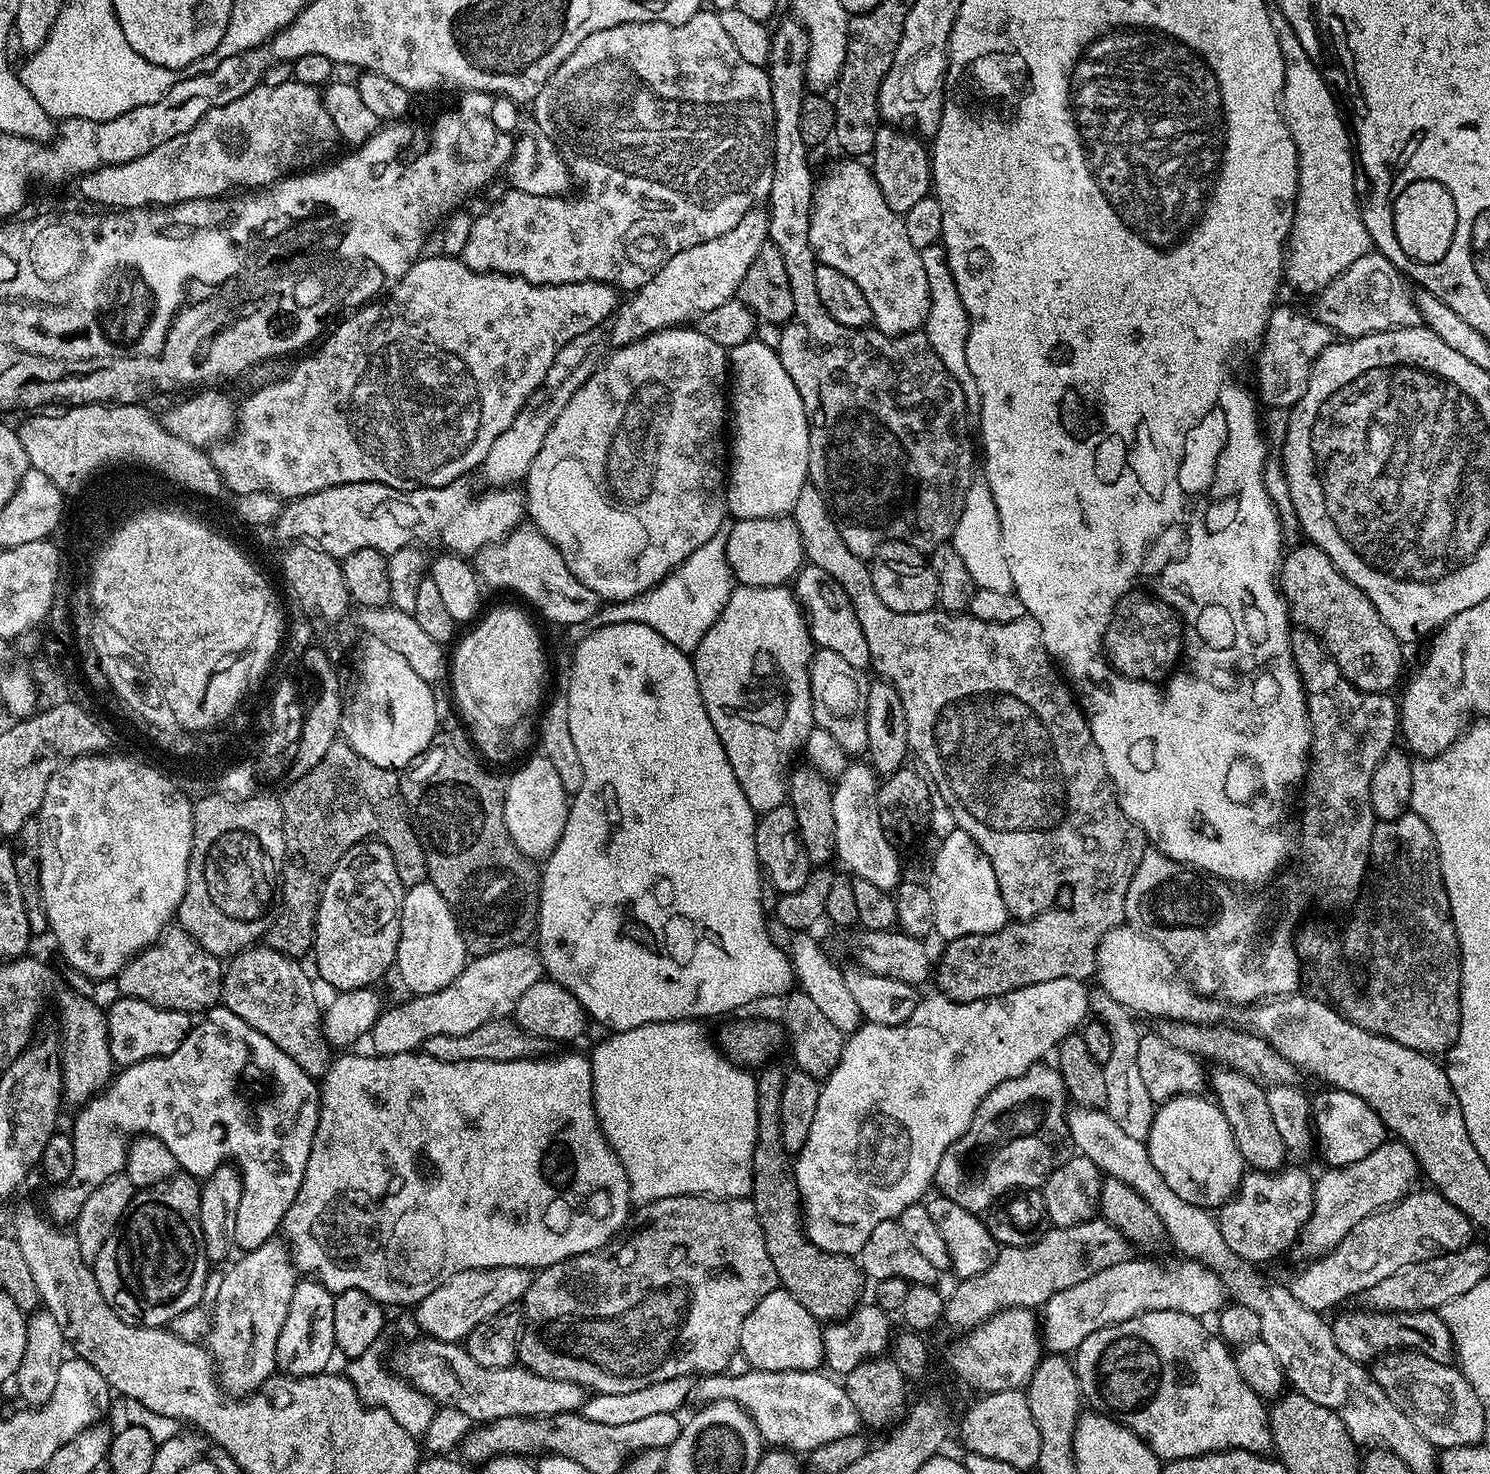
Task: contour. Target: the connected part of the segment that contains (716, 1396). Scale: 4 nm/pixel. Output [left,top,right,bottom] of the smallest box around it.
[694,1370,862,1454]

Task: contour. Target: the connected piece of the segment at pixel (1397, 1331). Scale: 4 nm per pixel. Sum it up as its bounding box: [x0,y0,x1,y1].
[1331,1311,1456,1364]

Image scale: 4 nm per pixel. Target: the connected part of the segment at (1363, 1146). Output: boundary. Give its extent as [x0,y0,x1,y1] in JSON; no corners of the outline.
[1311,1088,1386,1168]

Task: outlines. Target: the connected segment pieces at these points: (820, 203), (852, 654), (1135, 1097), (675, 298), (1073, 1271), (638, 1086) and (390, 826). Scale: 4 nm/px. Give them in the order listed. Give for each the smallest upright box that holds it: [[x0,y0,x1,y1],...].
[[810,158,930,336],[794,563,872,669],[1090,990,1157,1141],[482,211,767,488],[943,1218,1134,1334],[590,1020,758,1205],[266,742,428,958]]

